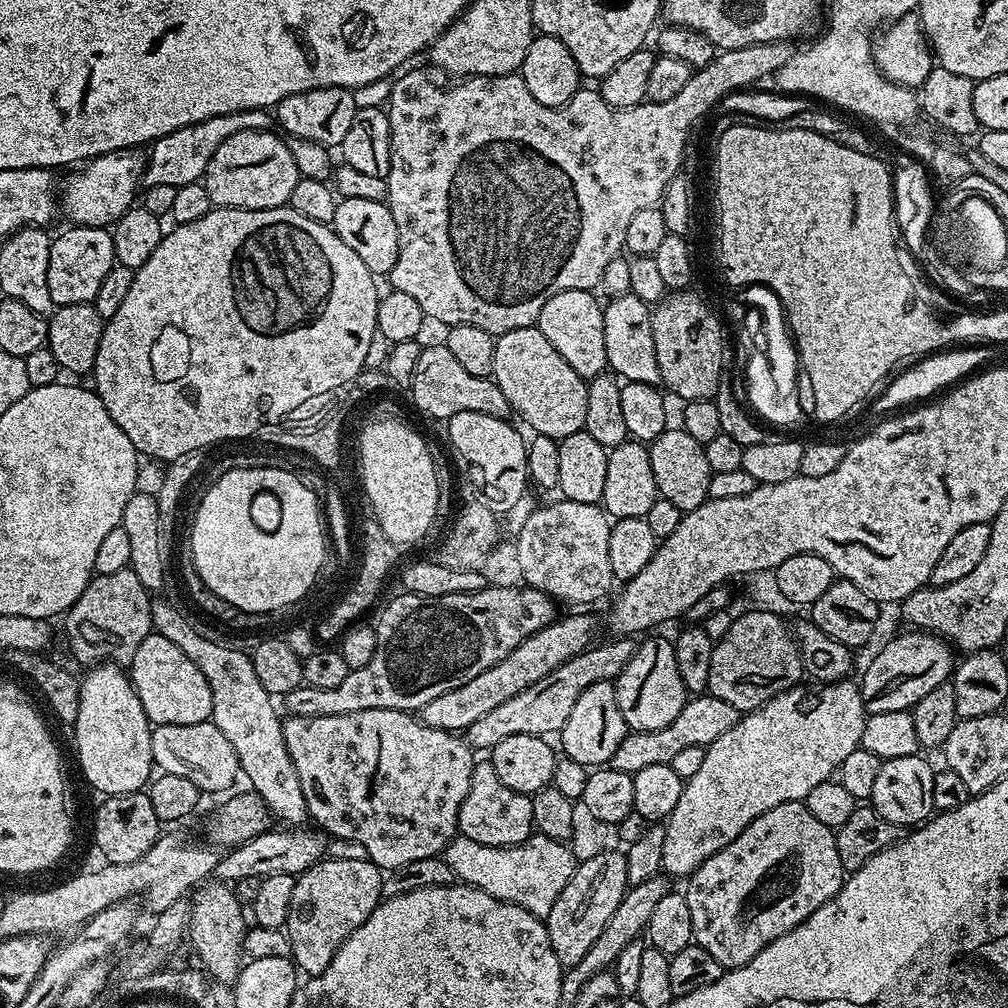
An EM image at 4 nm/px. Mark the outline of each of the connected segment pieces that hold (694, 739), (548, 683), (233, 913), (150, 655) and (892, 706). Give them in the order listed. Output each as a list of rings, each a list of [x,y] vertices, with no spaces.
[[[711,694],[693,695],[682,706],[682,714],[678,714],[678,718],[670,722],[670,726],[662,726],[662,730],[649,732],[629,731],[628,735],[622,738],[622,746],[614,750],[610,766],[614,770],[634,773],[645,766],[671,764],[678,753],[686,750],[686,746],[698,746],[705,749],[718,738],[722,738],[722,734],[726,734],[730,726],[738,723],[741,715],[737,708],[730,706],[730,702],[722,702],[722,698]]]
[[[611,638],[606,644],[593,643],[574,658],[562,662],[558,670],[546,674],[546,678],[538,678],[534,686],[526,686],[522,694],[514,694],[514,698],[506,698],[494,710],[489,710],[478,722],[474,722],[466,730],[468,745],[473,750],[491,750],[502,742],[502,738],[510,738],[510,734],[534,734],[545,738],[558,734],[562,726],[566,726],[566,718],[570,718],[570,710],[574,702],[578,702],[582,690],[586,686],[594,686],[594,682],[603,680],[615,681],[620,672],[630,662],[634,644],[628,638]]]
[[[208,882],[195,893],[196,901],[190,904],[187,939],[192,939],[192,948],[200,955],[203,971],[217,985],[231,986],[242,967],[242,941],[246,935],[246,912],[240,909],[240,900],[231,892],[231,887],[220,882]]]
[[[150,634],[138,646],[138,654],[134,654],[130,665],[130,679],[142,702],[142,710],[146,710],[146,718],[153,726],[190,726],[211,717],[212,695],[202,670],[167,638]]]
[[[904,630],[901,636],[896,636],[872,661],[864,672],[864,677],[858,680],[860,693],[864,699],[864,711],[868,716],[882,714],[890,710],[902,710],[907,712],[914,707],[919,700],[926,698],[934,686],[945,683],[954,671],[954,649],[942,636],[929,634],[919,630]]]

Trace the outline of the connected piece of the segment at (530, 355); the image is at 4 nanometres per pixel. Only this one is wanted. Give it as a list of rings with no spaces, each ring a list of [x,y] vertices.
[[[533,326],[510,330],[496,337],[491,379],[506,394],[513,413],[521,416],[537,436],[549,436],[558,442],[581,431],[586,422],[586,394],[588,386],[575,370],[550,346],[546,334]]]

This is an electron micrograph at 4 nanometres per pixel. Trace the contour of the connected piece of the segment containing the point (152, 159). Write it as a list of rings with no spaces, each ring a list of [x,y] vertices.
[[[243,108],[240,112],[218,114],[218,118],[206,118],[202,122],[182,126],[182,130],[174,130],[174,134],[166,134],[162,138],[153,140],[146,156],[143,183],[174,186],[176,189],[197,183],[210,166],[214,150],[218,150],[218,146],[222,146],[226,138],[246,130],[265,131],[269,127],[268,120],[270,124],[270,116],[265,109]]]

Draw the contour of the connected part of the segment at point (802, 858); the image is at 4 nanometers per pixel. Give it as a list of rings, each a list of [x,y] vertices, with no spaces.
[[[786,802],[782,806],[774,806],[774,810],[766,810],[758,818],[754,818],[754,822],[750,822],[742,830],[742,834],[738,834],[738,838],[734,838],[734,842],[730,842],[726,846],[722,846],[722,850],[710,854],[710,858],[706,858],[702,862],[702,866],[698,866],[698,870],[694,870],[692,875],[687,877],[688,888],[686,887],[684,897],[690,906],[692,939],[699,944],[702,950],[706,950],[706,954],[711,954],[714,962],[721,964],[724,969],[737,968],[750,962],[750,958],[754,958],[754,954],[758,954],[758,950],[762,950],[770,942],[774,942],[774,938],[782,938],[782,934],[786,934],[790,930],[794,930],[794,926],[806,922],[806,918],[810,918],[810,914],[814,914],[814,910],[818,910],[818,906],[830,902],[830,898],[834,898],[838,894],[845,879],[846,873],[842,866],[842,858],[838,858],[835,831],[822,826],[822,822],[818,822],[818,818],[814,818],[814,814],[810,814],[807,803]]]

